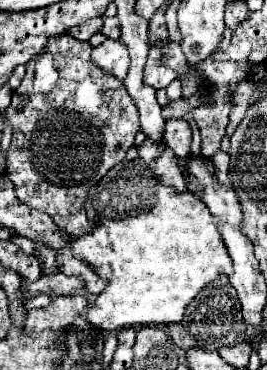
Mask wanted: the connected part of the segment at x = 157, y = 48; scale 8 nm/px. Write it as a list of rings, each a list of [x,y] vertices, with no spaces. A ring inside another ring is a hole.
[[[152,45],[146,67],[144,67],[144,83],[154,89],[168,87],[170,81],[174,81],[178,77],[178,73],[174,73],[172,69],[166,69],[166,65],[162,65],[162,49],[164,49],[162,45]]]

